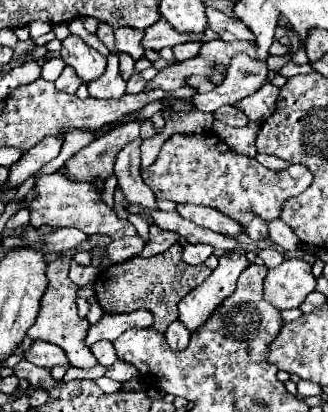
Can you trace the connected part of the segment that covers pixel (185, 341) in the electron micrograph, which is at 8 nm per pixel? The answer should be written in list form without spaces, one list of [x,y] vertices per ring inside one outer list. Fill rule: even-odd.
[[[177,319],[175,323],[171,323],[171,327],[167,327],[165,337],[167,337],[167,343],[171,345],[171,349],[183,351],[189,345],[191,333],[187,333],[187,327],[183,327],[183,323],[179,323],[179,319]]]

